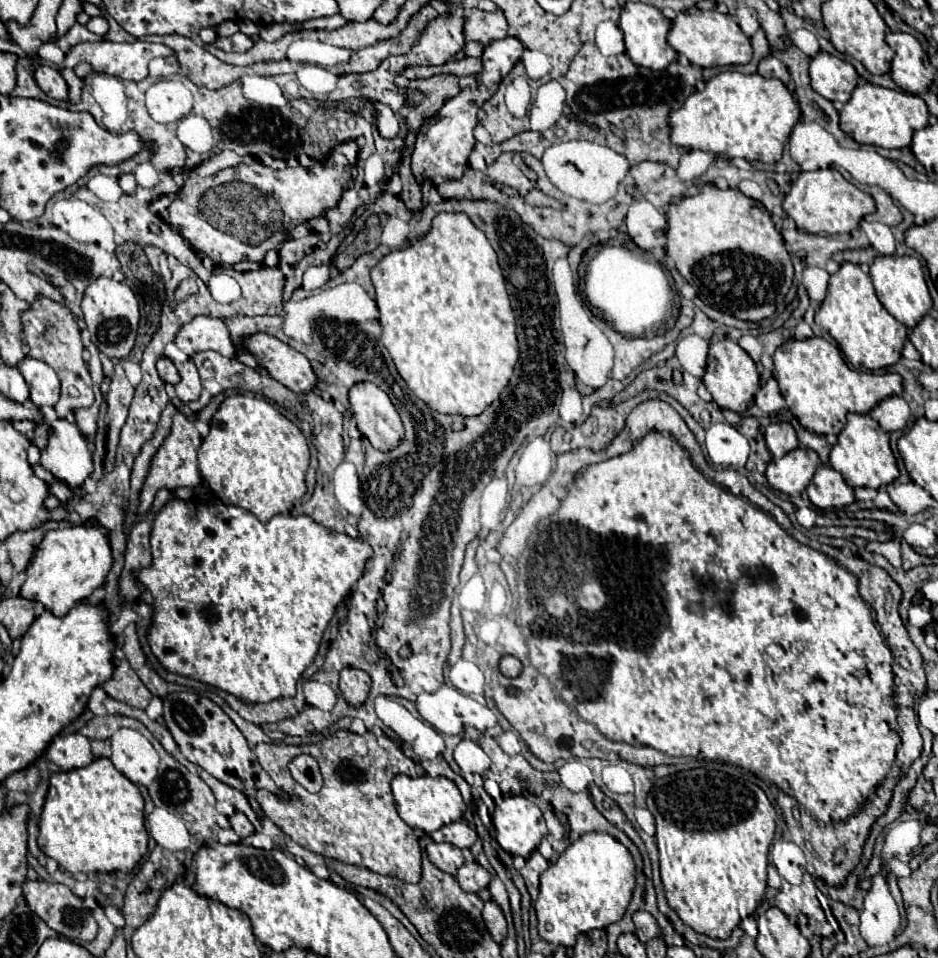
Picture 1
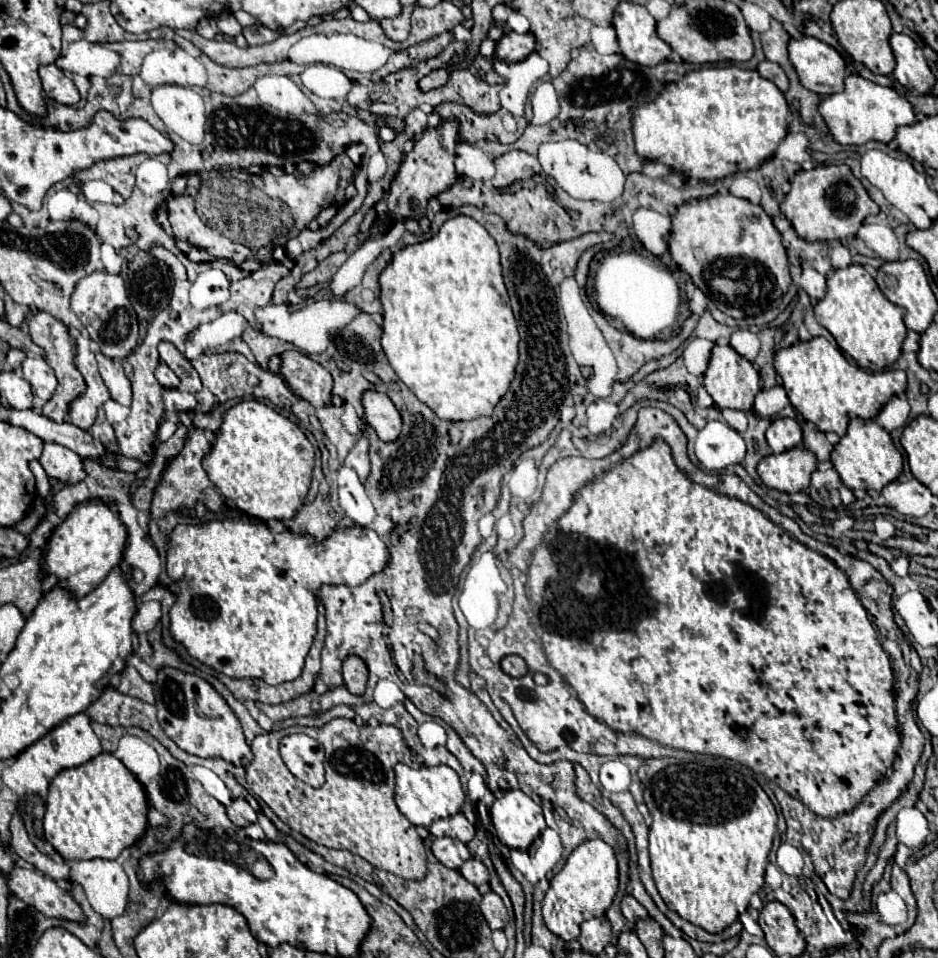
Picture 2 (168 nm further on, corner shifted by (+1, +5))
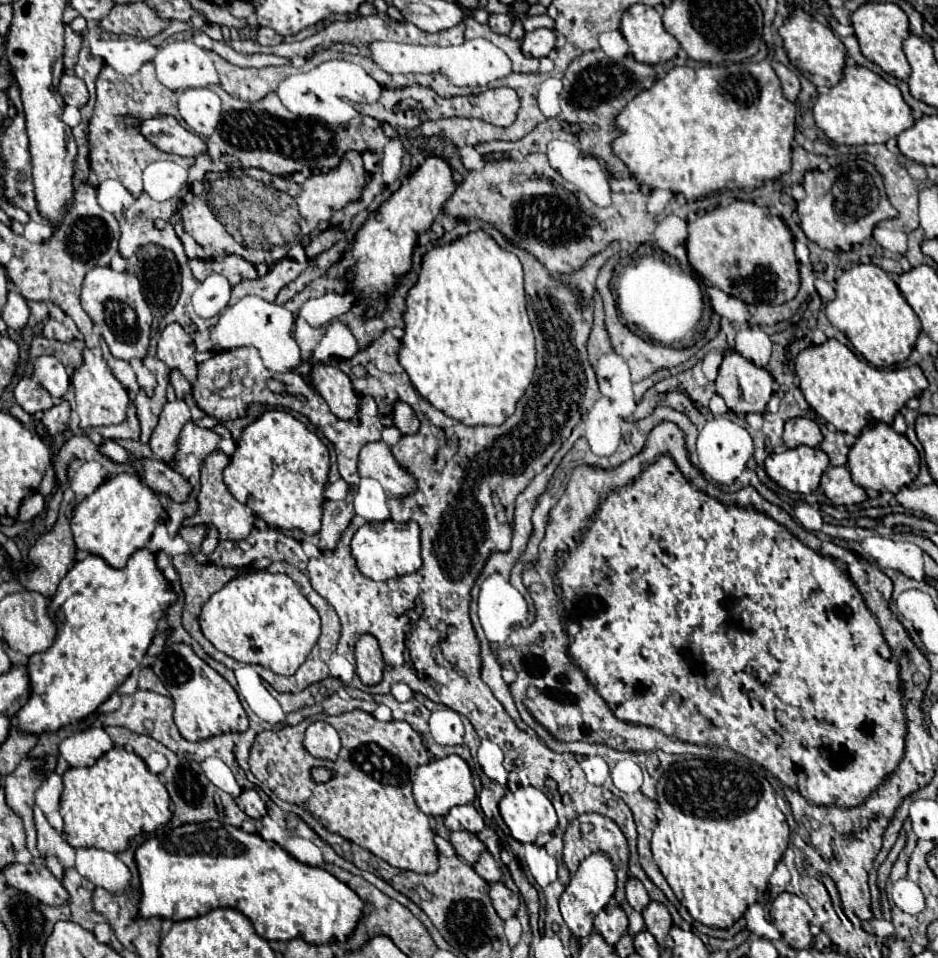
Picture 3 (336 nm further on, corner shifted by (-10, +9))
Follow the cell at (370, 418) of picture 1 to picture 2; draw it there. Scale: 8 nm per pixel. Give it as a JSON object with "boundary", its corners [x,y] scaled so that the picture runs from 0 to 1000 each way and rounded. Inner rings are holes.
{"boundary":[[[390,408],[386,421],[390,427],[390,442],[399,446],[407,460],[420,460],[429,448],[429,437],[420,421],[403,408]]]}

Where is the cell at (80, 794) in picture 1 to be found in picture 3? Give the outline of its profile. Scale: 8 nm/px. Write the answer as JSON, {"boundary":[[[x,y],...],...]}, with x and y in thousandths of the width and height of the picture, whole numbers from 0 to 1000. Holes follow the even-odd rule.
{"boundary":[[[120,780],[97,801],[76,801],[67,807],[67,828],[65,828],[63,849],[69,857],[67,870],[76,884],[80,886],[103,884],[118,890],[133,888],[144,872],[161,870],[182,855],[180,828],[176,819],[170,815],[170,809],[163,809],[148,788],[131,780]]]}

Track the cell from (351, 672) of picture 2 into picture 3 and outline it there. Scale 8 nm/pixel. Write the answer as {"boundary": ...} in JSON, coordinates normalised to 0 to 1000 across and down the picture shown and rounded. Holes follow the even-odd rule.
{"boundary":[[[387,663],[378,673],[378,688],[381,688],[381,705],[387,715],[402,715],[408,707],[408,684],[404,671],[396,663]]]}

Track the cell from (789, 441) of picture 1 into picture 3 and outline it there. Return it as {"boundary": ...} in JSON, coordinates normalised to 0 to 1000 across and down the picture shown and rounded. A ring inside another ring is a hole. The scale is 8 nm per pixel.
{"boundary":[[[848,435],[837,442],[835,450],[835,460],[839,467],[852,467],[852,465],[862,465],[871,467],[875,462],[875,450],[873,444],[860,435]]]}

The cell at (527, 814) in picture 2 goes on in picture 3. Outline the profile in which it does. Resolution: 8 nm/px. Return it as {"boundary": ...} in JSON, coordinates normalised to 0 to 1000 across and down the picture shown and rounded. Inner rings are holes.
{"boundary":[[[553,822],[532,836],[532,847],[545,874],[555,880],[570,880],[575,872],[594,863],[594,851],[587,836],[570,822]]]}

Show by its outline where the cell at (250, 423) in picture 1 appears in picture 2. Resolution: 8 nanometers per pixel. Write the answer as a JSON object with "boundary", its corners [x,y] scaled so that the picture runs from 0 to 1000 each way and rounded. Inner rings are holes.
{"boundary":[[[260,416],[239,431],[239,439],[235,452],[230,454],[230,462],[224,475],[217,477],[217,490],[224,502],[235,510],[235,515],[262,538],[281,546],[290,542],[305,544],[316,538],[316,533],[326,521],[335,490],[335,467],[316,442],[311,442],[309,437],[301,435],[290,425],[273,416]]]}

